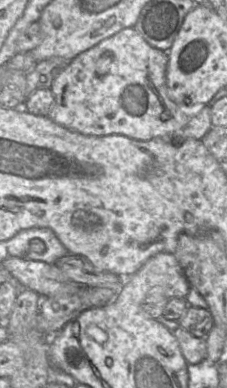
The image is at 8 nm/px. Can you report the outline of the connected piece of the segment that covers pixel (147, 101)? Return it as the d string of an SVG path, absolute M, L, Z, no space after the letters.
M133 27L125 28L116 33L115 35L106 38L99 42L92 48L80 53L75 58L73 58L69 64L55 77L53 80L50 90L54 95L54 104L47 115L53 122L83 135L91 136L107 136L107 135L123 135L132 139L149 141L154 138L169 139L173 144L179 144L181 139L193 138L201 139L203 138L210 128L211 123L211 107L209 105L194 105L190 107L200 107L199 111L195 114L190 112L184 112L176 103L174 103L168 96L167 93L167 83L166 83L166 70L168 65L168 54L152 47L141 34Z

